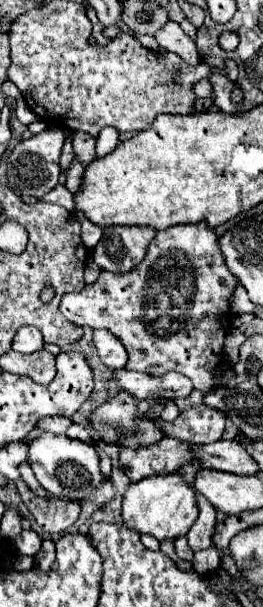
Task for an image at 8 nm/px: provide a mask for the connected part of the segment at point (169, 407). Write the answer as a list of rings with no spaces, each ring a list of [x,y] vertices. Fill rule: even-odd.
[[[160,398],[158,399],[158,402],[161,404],[166,404],[166,408],[164,408],[162,411],[160,418],[166,422],[174,422],[180,413],[174,401],[168,400],[166,398]]]

